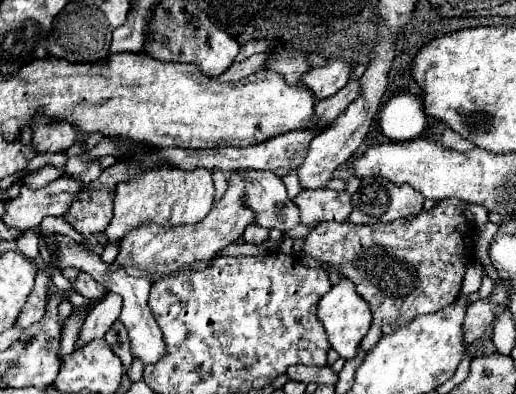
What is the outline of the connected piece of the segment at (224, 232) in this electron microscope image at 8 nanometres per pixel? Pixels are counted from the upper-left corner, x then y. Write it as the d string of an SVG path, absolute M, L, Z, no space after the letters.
M233 170L227 176L227 190L219 202L211 208L211 212L197 224L183 226L159 226L159 224L143 224L141 228L131 230L119 244L119 254L115 258L117 264L123 264L127 272L133 276L153 276L153 280L167 276L195 260L207 260L215 256L227 244L233 244L245 230L247 224L255 222L255 212L243 204L245 188L249 180L241 170Z

